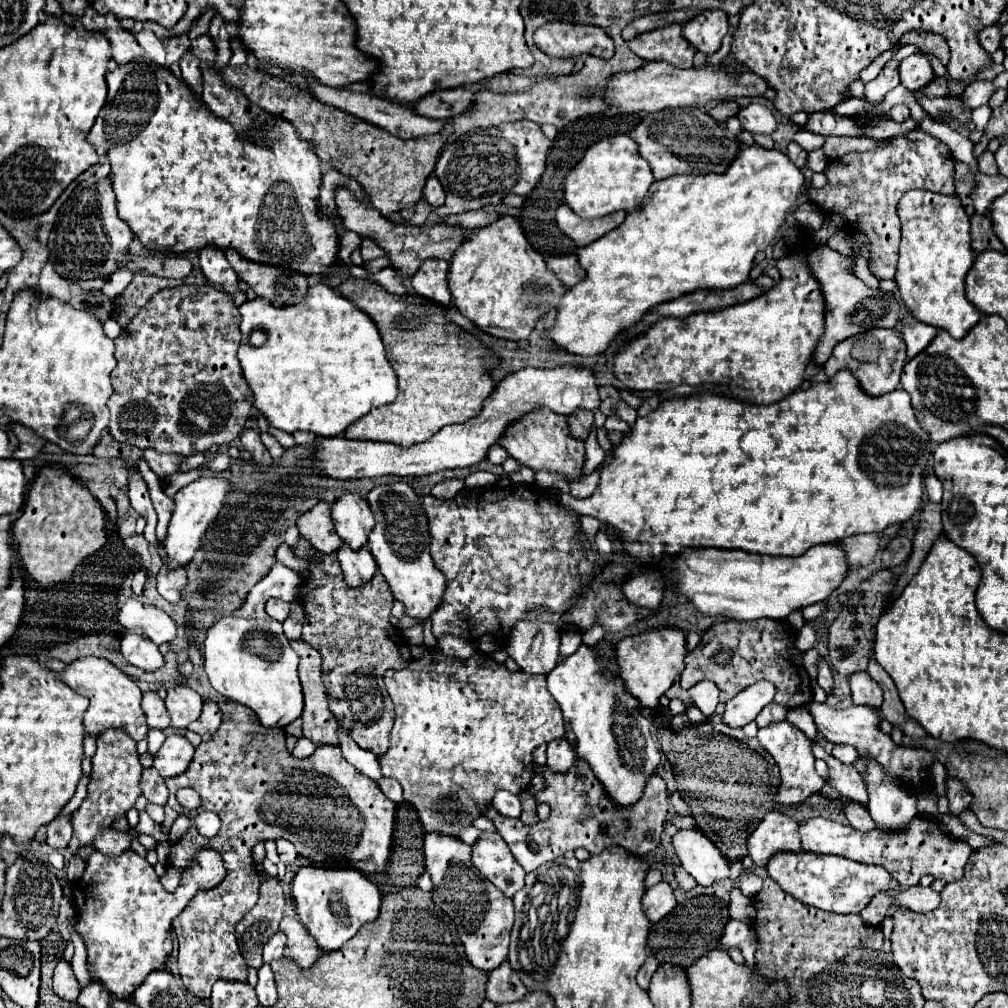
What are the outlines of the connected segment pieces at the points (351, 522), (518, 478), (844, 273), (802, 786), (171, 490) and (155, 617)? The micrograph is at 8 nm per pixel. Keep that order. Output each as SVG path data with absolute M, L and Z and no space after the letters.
M347 492L335 500L331 518L341 540L355 550L365 546L367 536L375 526L367 500L363 500L357 492Z
M521 466L515 474L511 474L509 476L511 478L511 482L513 484L535 484L535 472L531 470L531 468L527 468L527 466Z
M827 246L817 248L809 256L809 266L813 276L821 282L821 290L825 294L825 334L819 340L819 346L815 350L813 360L817 364L825 364L827 358L833 352L833 346L849 336L855 336L859 332L871 330L871 328L895 328L901 312L901 300L895 294L883 292L879 288L869 288L863 280L855 276L851 270L851 262L855 262L853 256L843 256Z
M781 720L777 724L761 728L757 732L757 740L775 758L775 762L779 766L779 772L781 772L781 786L779 786L779 794L777 794L779 804L799 804L807 796L821 792L821 788L825 786L825 780L821 776L817 776L817 772L813 768L815 756L813 756L811 748L815 746L815 740L807 738L803 730L793 726L789 720Z
M200 466L188 472L177 472L177 474L171 475L168 478L168 484L164 488L166 494L173 498L181 488L198 479L202 471L203 467Z
M129 598L127 604L119 610L119 624L127 630L141 628L155 644L171 642L175 638L175 622L171 616L135 598Z

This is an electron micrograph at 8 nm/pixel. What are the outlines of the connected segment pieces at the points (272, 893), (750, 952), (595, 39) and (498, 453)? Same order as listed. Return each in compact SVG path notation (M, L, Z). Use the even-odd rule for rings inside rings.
M265 878L261 882L261 896L257 904L237 924L235 934L241 944L241 954L251 968L263 964L261 950L267 940L279 932L279 922L285 912L285 894L279 878Z
M729 920L725 926L721 944L723 944L723 948L729 948L729 946L741 948L745 962L751 964L751 958L755 956L755 950L757 950L757 936L749 924L739 922L739 920Z
M551 20L537 28L533 40L545 54L557 58L575 58L581 54L611 58L615 52L611 36L593 24Z
M495 444L487 454L487 460L493 464L503 464L507 458L509 458L509 454L507 454L507 450L501 448L501 444Z

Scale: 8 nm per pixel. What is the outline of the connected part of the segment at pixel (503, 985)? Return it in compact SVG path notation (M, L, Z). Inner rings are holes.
M505 960L499 968L491 970L489 980L487 980L487 998L495 1004L505 1004L505 1002L515 1002L521 1000L527 994L525 984L519 980L519 972L515 972Z

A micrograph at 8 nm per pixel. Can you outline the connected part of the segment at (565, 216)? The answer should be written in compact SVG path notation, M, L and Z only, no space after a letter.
M561 204L557 208L557 224L559 224L559 228L579 248L599 240L603 234L617 228L623 218L625 218L623 212L617 212L617 214L605 216L605 218L597 218L597 220L583 220L581 216L575 216L575 212L571 212L571 208L567 208L567 204Z

